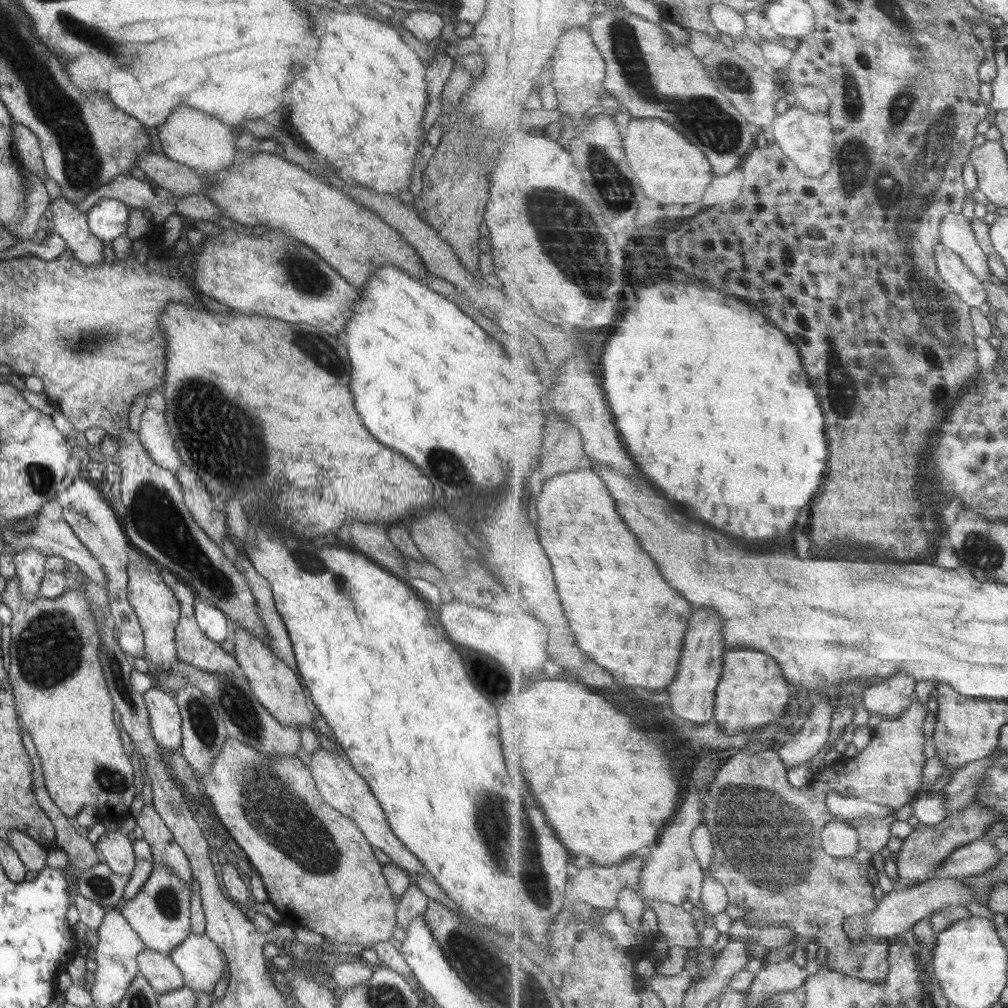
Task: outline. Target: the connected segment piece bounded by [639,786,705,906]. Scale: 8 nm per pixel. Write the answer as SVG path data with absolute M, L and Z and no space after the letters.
M691 786L687 800L683 802L681 810L677 812L675 820L665 828L654 846L645 851L643 871L640 874L639 892L647 901L667 901L681 906L683 902L697 904L702 900L703 881L705 874L698 862L691 839L693 831L704 820L705 802L701 801L699 790Z

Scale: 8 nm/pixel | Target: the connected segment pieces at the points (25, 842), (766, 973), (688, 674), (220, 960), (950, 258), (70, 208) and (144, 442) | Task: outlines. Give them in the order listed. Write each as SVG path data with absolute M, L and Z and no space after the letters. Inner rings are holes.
M16 830L8 832L7 844L17 853L17 857L26 871L35 870L35 872L39 872L46 866L47 849L45 846L37 844L26 834Z
M788 958L783 962L771 962L762 966L756 972L748 993L748 1004L758 1006L770 995L776 995L783 991L792 991L806 983L809 972L805 967L800 968L793 959Z
M697 610L693 614L693 620L689 624L689 636L685 636L685 652L683 652L676 679L667 688L672 712L675 712L675 715L683 720L691 720L693 724L705 724L715 720L716 690L721 682L724 671L724 655L727 652L724 644L724 622L722 620L719 612Z
M189 933L168 954L173 964L181 971L184 984L189 984L193 992L209 993L209 1000L216 1001L213 986L223 972L226 960L222 952L205 935Z
M942 243L937 244L937 264L944 281L971 307L989 304L982 280L962 261L961 256Z
M63 197L50 199L49 208L54 214L52 232L63 239L66 251L88 267L101 262L104 244L88 230L86 215Z
M147 406L141 413L137 435L143 450L157 466L174 475L184 467L183 461L179 459L175 450L169 427L161 413Z

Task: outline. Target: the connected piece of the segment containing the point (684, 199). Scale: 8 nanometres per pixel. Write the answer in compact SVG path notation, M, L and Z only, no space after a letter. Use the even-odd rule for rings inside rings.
M635 118L625 136L625 148L633 172L637 172L641 180L641 188L645 188L649 198L661 204L701 202L715 175L708 156L663 120Z

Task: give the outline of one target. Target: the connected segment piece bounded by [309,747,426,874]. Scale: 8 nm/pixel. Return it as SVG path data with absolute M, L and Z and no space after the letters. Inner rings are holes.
M321 747L319 750L316 750L316 752L309 754L309 756L309 770L322 799L333 808L333 810L350 818L362 832L365 840L372 847L375 846L375 848L382 850L390 858L391 864L396 865L407 873L426 874L422 863L419 862L413 854L407 850L407 847L403 846L403 843L393 834L379 803L370 793L368 784L352 769L352 766L349 763L345 763L337 753L329 753L329 751L325 751Z

